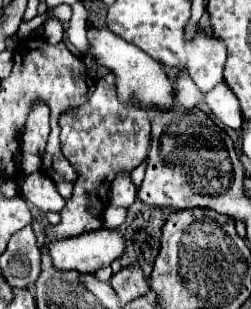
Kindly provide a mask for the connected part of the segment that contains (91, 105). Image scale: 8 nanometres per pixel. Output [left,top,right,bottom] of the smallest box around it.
[45,74,151,244]

